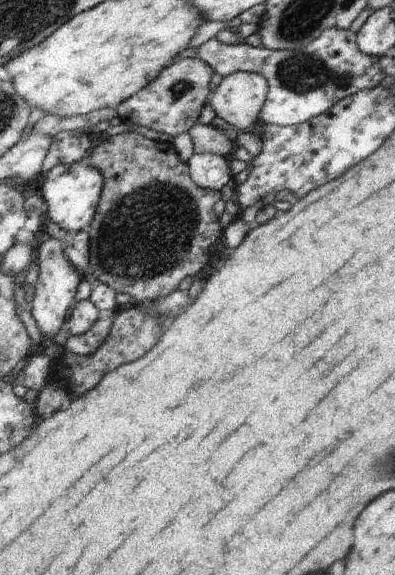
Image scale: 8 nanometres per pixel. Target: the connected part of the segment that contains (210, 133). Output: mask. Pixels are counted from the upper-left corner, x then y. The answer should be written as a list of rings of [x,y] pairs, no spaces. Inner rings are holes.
[[[194,124],[188,135],[193,154],[213,153],[231,158],[237,148],[234,139],[228,138],[223,130],[210,124]]]

